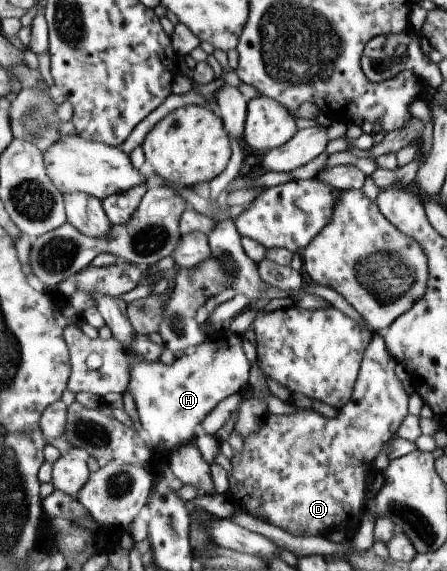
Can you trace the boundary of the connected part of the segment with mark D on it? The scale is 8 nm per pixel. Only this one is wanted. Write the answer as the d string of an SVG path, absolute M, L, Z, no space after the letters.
M374 333L364 351L352 397L335 417L323 417L311 408L297 409L292 414L269 414L258 432L243 438L242 451L234 451L229 469L229 495L252 516L294 536L326 537L334 531L350 533L356 530L364 511L364 489L370 465L374 463L379 449L391 439L407 415L409 395L396 378L397 365L387 351L382 335Z

